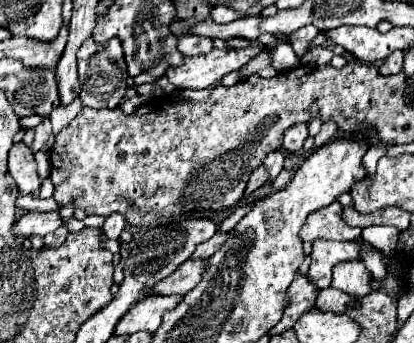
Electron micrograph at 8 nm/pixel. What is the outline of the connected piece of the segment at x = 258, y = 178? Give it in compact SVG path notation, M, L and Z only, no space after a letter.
M263 165L261 167L257 167L253 173L251 173L251 177L249 177L249 185L245 187L245 197L247 195L251 195L255 189L259 189L261 185L265 185L267 183L267 171L263 169Z

